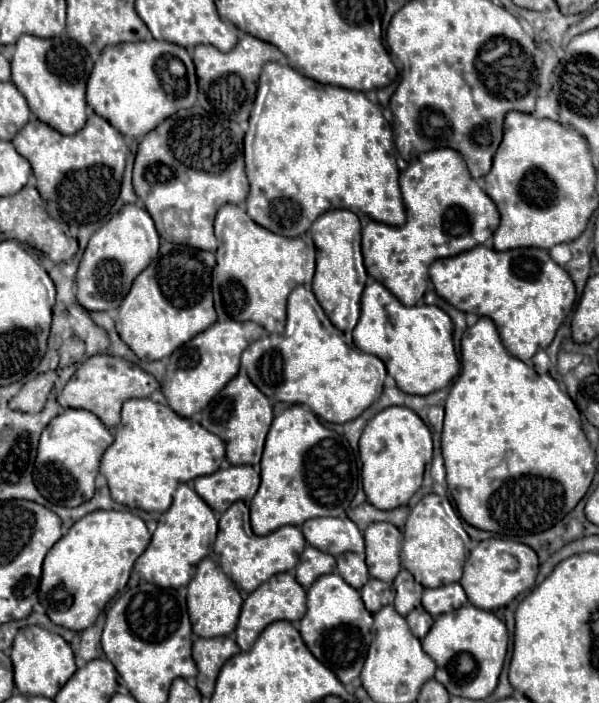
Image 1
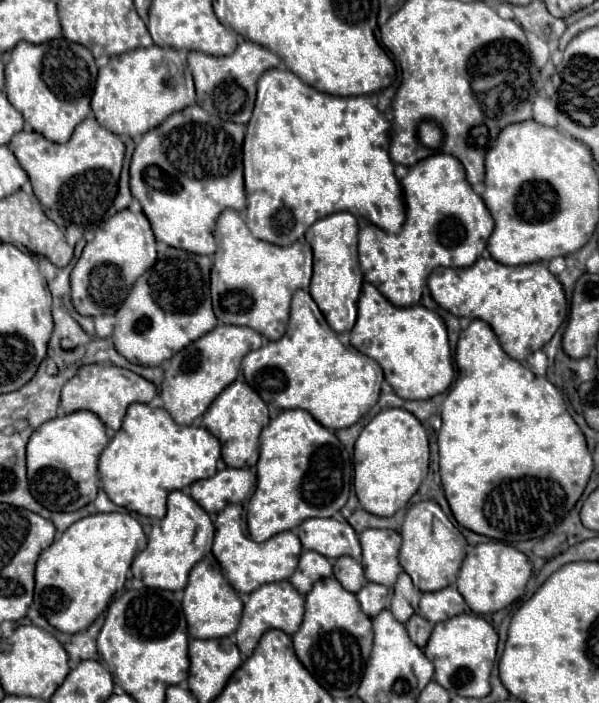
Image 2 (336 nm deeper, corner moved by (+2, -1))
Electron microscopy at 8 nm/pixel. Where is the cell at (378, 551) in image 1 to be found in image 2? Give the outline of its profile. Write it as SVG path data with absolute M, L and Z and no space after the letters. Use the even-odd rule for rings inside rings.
M366 529L360 533L362 567L368 581L376 581L392 589L402 567L398 563L400 535L394 529Z

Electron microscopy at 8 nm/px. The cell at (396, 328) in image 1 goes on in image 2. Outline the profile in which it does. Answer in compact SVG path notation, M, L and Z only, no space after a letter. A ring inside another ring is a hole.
M372 283L362 285L358 319L350 331L350 343L384 369L386 381L402 399L430 399L444 393L456 376L448 332L442 317L424 305L394 307ZM370 341L370 347L362 343Z

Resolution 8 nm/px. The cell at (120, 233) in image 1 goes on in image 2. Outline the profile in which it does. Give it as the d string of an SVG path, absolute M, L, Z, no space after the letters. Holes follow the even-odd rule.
M124 209L103 220L72 269L72 303L76 311L92 317L114 315L130 293L134 281L148 271L156 259L156 239L144 213Z

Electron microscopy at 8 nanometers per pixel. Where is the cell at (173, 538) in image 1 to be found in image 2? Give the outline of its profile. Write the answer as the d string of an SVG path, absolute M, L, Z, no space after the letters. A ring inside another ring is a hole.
M172 491L168 495L168 513L160 521L160 531L150 533L148 547L138 553L132 563L132 573L138 575L138 579L142 579L146 587L152 589L184 589L190 569L204 557L208 531L214 531L208 513L186 491Z

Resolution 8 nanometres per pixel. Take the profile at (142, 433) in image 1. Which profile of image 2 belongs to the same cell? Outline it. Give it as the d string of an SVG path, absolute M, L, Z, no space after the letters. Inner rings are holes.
M132 403L124 415L120 431L112 437L112 441L100 455L98 473L102 479L102 489L106 491L110 501L114 501L120 507L126 507L128 511L162 519L166 515L168 493L176 489L184 489L194 481L214 477L218 459L220 459L220 441L216 441L216 437L212 437L208 429L178 425L166 409L152 409L146 403Z

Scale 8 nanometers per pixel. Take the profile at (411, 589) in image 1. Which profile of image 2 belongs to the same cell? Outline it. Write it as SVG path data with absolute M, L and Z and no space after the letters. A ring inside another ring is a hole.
M400 573L398 581L394 586L394 597L392 597L392 615L400 621L406 623L412 613L416 613L422 593L414 586L408 573Z

